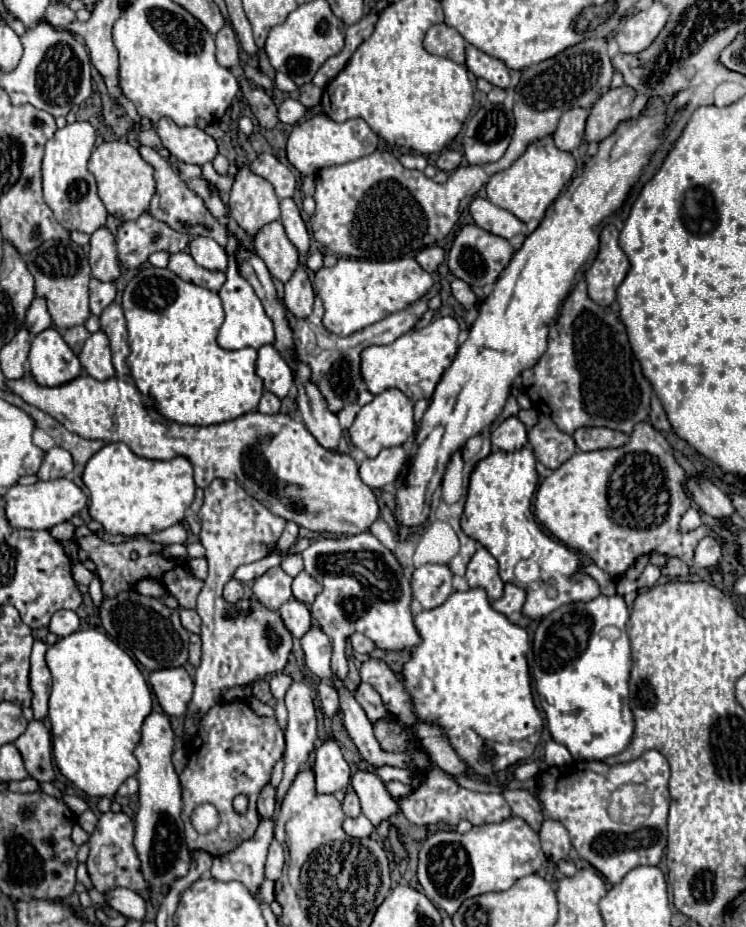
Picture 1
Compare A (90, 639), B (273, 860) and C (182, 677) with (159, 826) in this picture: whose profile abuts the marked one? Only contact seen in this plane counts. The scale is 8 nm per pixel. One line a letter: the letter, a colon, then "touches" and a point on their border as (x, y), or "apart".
A: touches (139, 741)
B: apart
C: touches (164, 713)

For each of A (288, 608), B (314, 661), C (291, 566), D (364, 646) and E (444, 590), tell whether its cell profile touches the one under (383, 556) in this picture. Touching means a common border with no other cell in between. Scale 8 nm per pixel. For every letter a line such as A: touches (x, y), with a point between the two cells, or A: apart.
A: touches (310, 613)
B: touches (331, 646)
C: touches (302, 561)
D: touches (364, 635)
E: touches (411, 589)

